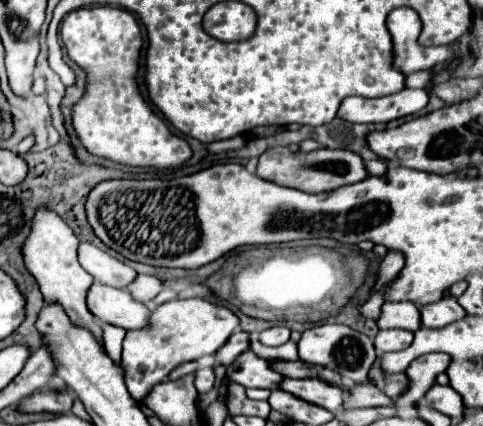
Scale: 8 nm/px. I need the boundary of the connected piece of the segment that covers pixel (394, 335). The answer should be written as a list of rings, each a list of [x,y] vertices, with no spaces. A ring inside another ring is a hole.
[[[390,329],[390,331],[380,331],[374,339],[376,351],[386,353],[386,351],[400,351],[406,349],[412,343],[412,333],[410,331],[400,331],[400,329]]]

